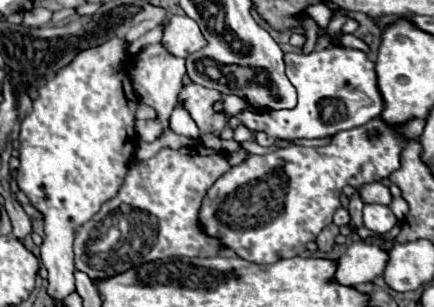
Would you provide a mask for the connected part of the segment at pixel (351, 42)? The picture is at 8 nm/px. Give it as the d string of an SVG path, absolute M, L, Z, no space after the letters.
M344 35L342 41L340 41L340 45L346 45L350 49L358 49L358 51L364 51L364 53L370 53L370 47L362 39L358 39L354 35Z

